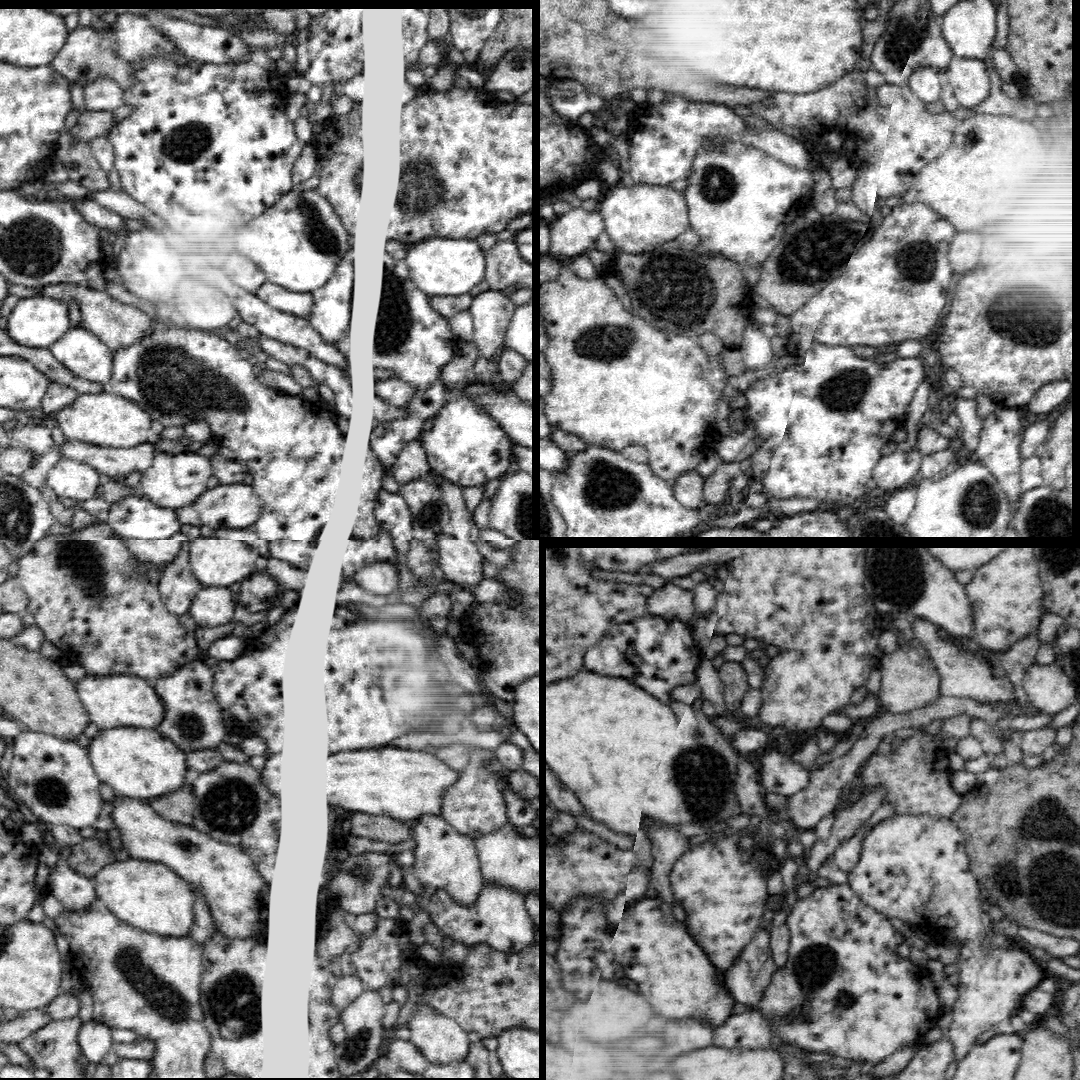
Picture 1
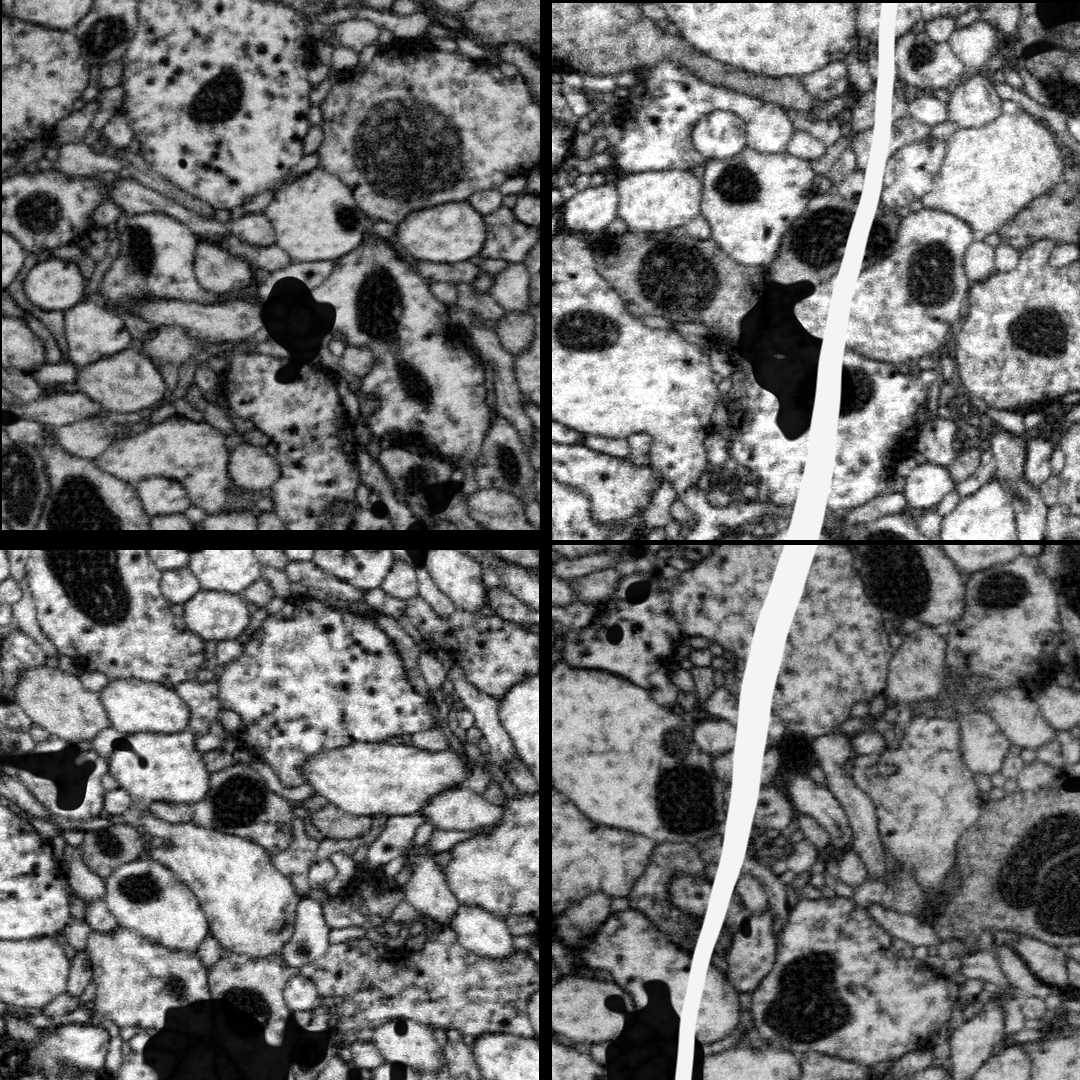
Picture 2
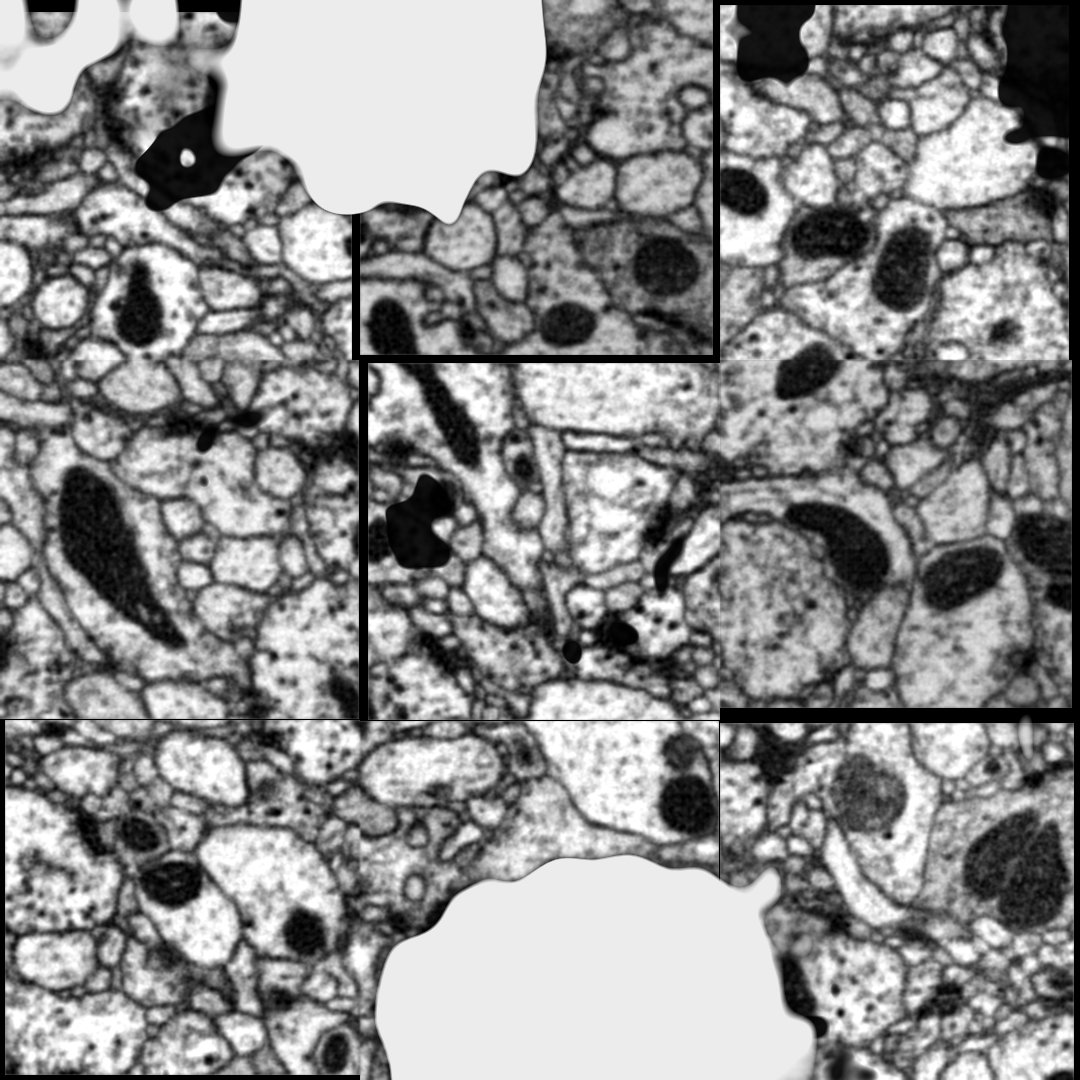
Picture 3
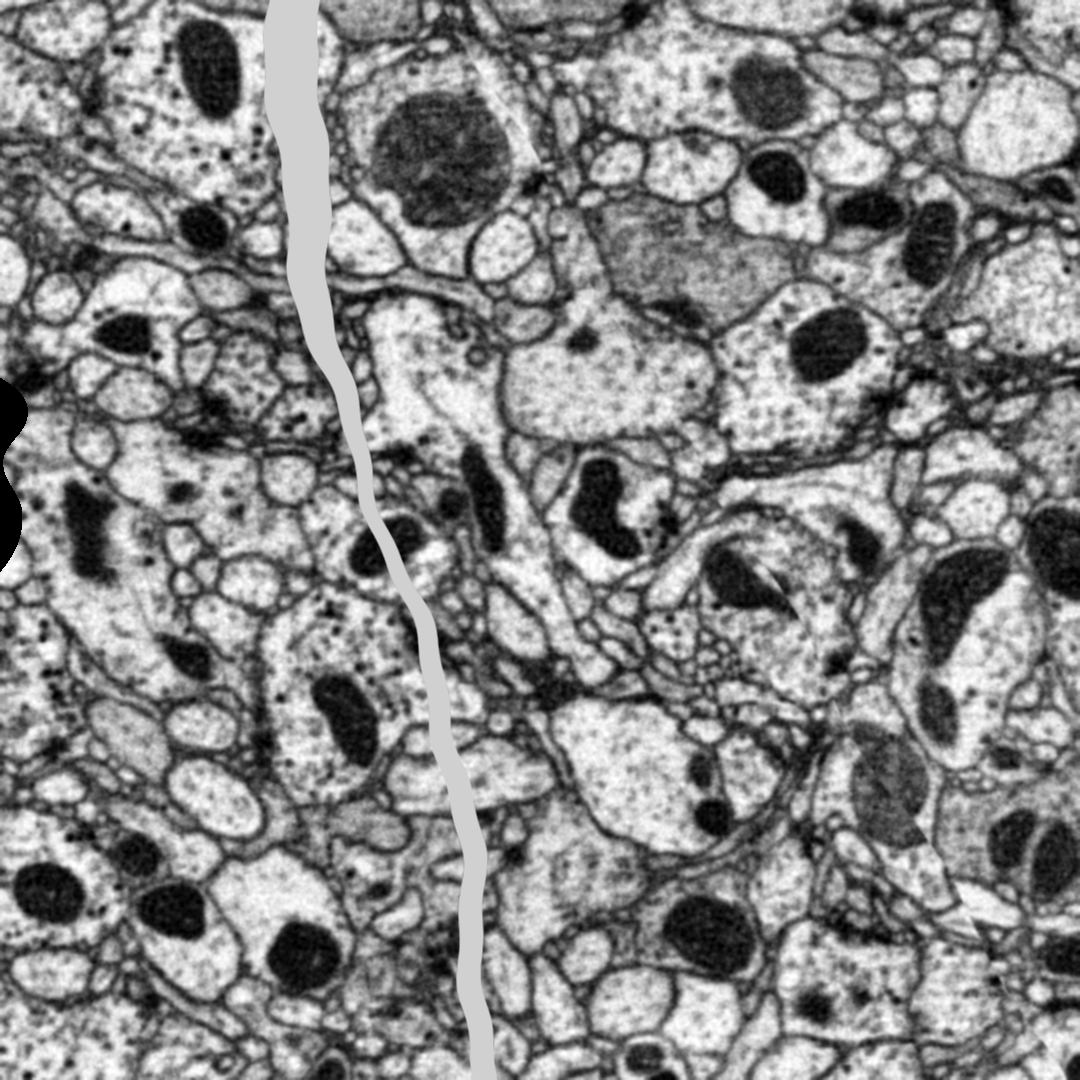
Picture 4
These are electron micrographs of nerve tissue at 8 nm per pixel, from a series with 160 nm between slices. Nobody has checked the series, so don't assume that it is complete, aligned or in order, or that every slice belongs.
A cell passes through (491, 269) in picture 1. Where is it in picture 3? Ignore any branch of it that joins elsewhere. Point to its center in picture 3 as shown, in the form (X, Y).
(511, 232)

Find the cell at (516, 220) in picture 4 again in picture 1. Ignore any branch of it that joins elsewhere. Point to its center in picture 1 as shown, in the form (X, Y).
(440, 267)

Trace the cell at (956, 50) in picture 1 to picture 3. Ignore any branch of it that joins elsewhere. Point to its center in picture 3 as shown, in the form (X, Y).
(942, 45)

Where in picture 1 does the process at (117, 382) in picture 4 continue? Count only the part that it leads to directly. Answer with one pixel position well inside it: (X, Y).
(102, 420)

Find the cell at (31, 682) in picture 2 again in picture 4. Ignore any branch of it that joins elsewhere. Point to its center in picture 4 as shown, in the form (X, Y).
(139, 741)

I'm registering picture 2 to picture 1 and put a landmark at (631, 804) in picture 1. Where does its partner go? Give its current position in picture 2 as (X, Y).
(614, 787)

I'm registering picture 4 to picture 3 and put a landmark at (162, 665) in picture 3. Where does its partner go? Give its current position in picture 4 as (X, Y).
(165, 679)

